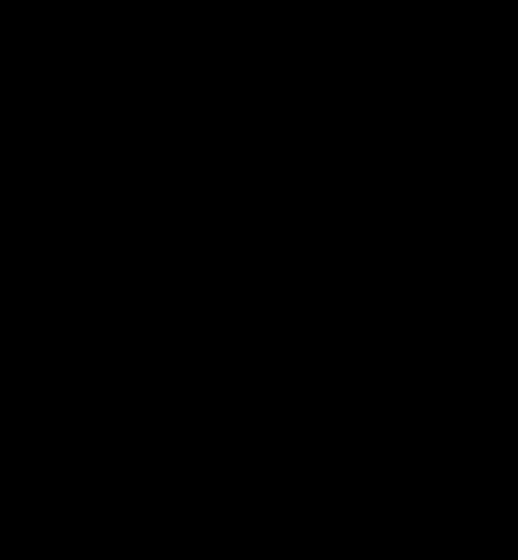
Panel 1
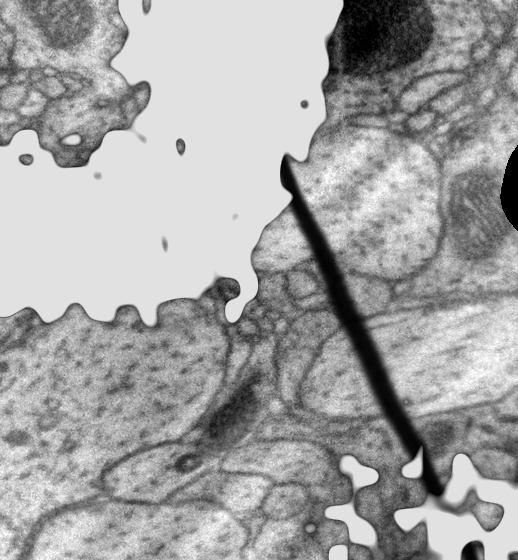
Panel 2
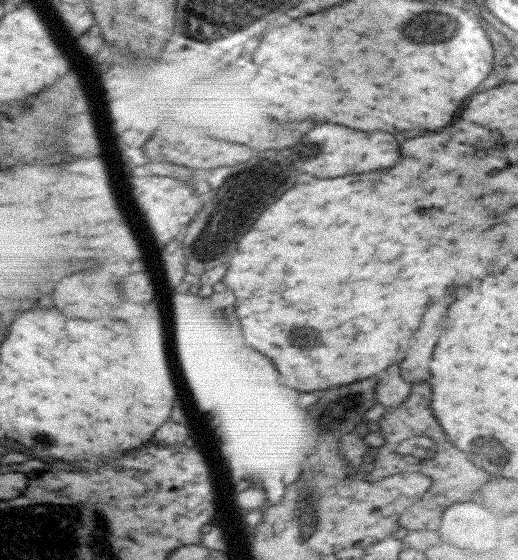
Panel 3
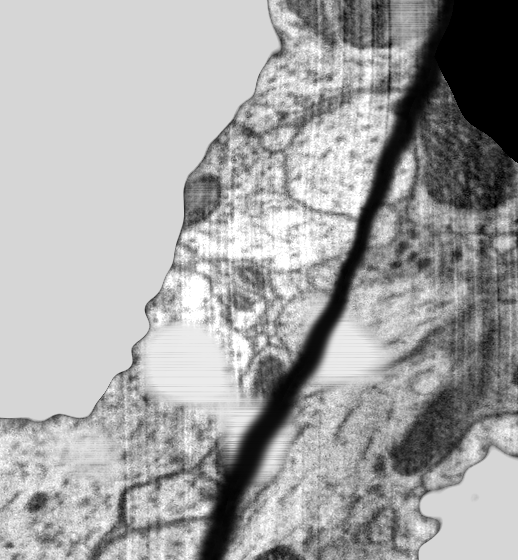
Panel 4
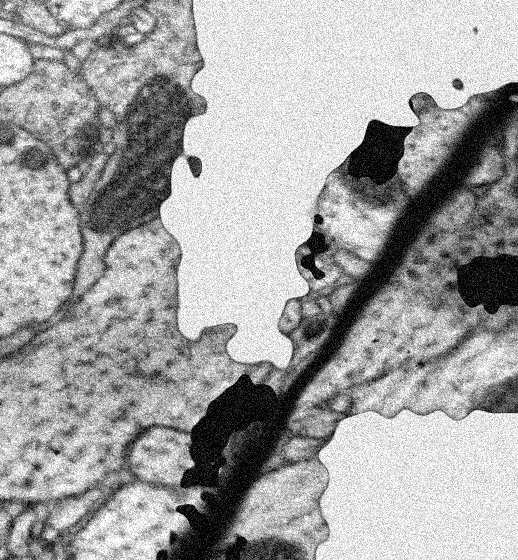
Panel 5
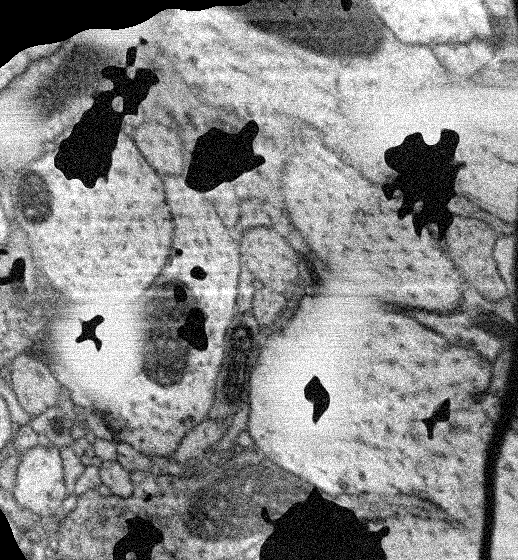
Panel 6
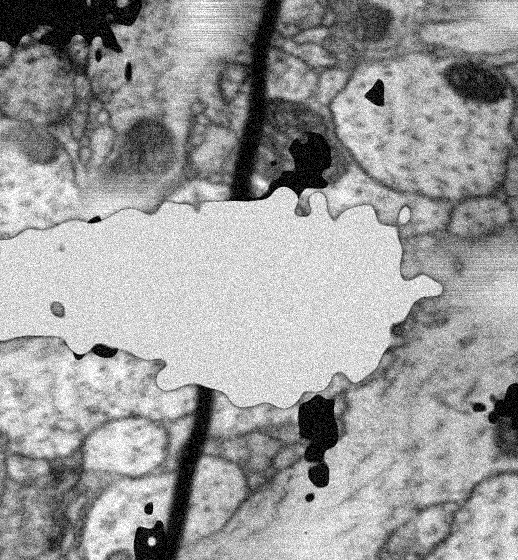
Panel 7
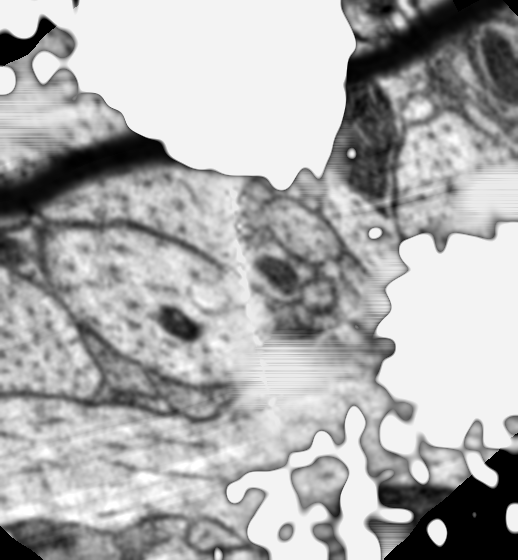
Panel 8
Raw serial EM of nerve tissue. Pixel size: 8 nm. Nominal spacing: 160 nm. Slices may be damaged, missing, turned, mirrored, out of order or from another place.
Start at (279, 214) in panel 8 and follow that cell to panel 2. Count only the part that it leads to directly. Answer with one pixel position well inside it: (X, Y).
(296, 347)

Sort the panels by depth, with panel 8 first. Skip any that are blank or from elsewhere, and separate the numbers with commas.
8, 7, 6, 5, 4, 3, 2

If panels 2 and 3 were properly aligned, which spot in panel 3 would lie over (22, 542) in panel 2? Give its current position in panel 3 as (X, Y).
(473, 108)

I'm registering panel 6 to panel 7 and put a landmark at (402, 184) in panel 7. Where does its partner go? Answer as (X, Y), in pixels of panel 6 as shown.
(156, 220)

